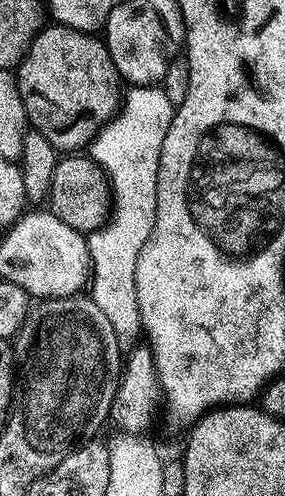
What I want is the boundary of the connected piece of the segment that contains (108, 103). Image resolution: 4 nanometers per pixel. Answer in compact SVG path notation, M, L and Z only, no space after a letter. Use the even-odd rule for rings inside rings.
M47 24L32 39L28 51L16 66L16 80L27 122L38 129L56 150L85 150L102 126L117 113L124 96L124 82L118 76L106 42L99 38L97 41L96 38L94 33L81 33L79 29L67 25Z

